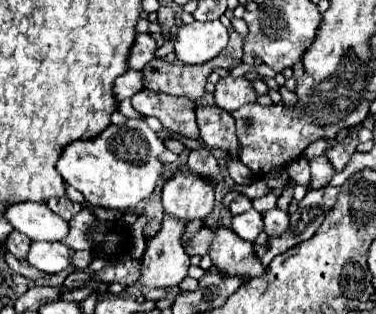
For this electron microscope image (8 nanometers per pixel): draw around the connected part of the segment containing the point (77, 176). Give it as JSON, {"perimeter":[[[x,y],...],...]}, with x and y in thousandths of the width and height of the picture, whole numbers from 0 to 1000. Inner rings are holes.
{"perimeter":[[[338,379],[327,398],[290,398],[258,443],[184,455],[152,513],[152,545],[199,596],[247,659],[279,666],[338,666],[359,659],[370,640],[391,634],[418,570],[428,570],[434,525],[418,500],[439,481],[434,449],[391,404],[375,379]]]}

